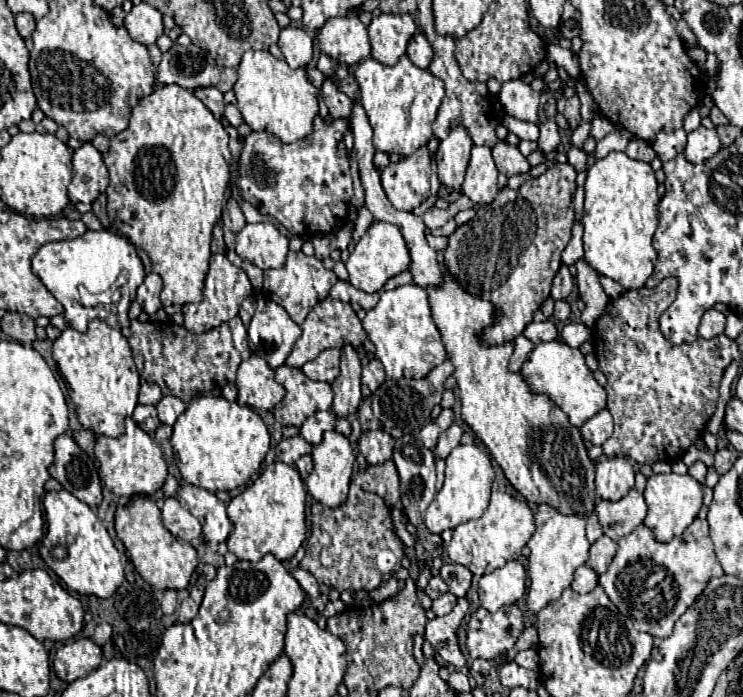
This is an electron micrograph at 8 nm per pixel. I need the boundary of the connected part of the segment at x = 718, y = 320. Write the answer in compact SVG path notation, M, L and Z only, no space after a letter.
M711 308L711 310L707 310L707 312L703 314L703 318L701 318L699 336L701 336L701 338L713 338L713 336L721 334L723 328L725 328L725 316L723 316L719 310Z

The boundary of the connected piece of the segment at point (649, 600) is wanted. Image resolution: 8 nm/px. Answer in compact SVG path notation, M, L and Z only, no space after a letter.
M695 518L695 522L671 542L655 540L651 528L637 526L631 534L619 540L617 556L609 570L599 576L609 600L619 612L637 624L637 630L655 638L667 638L673 632L675 620L697 600L711 578L723 576L721 564L713 552L707 520Z

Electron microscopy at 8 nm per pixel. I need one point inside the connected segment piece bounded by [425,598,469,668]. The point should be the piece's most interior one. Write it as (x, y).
(442, 631)

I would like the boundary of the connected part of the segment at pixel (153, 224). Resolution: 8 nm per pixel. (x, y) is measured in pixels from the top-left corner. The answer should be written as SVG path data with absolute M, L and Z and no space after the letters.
M177 84L163 86L133 108L129 126L111 138L111 148L103 158L111 176L107 186L109 222L151 258L153 272L163 280L163 306L201 302L211 232L221 216L223 192L229 182L231 150L223 124L191 90Z

